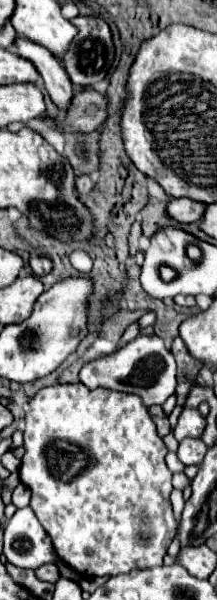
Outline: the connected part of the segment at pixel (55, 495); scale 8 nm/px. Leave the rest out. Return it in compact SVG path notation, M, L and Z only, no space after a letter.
M54 383L42 387L30 399L24 421L26 453L20 465L20 481L32 491L30 507L50 535L58 557L88 577L162 565L162 557L176 533L170 505L174 487L172 471L164 463L168 449L142 399L112 389L86 389L82 383Z

